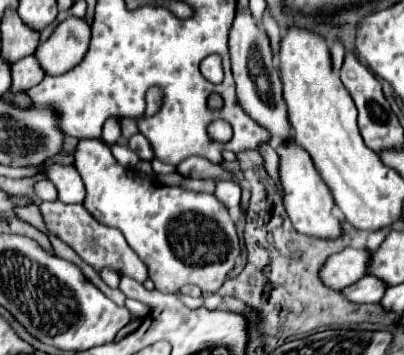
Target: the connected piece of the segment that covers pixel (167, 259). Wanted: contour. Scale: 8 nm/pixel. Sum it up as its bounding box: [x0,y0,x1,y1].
[75,139,239,293]

